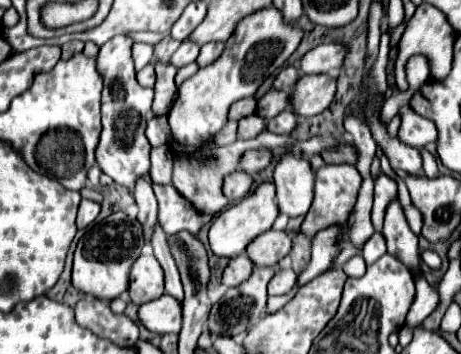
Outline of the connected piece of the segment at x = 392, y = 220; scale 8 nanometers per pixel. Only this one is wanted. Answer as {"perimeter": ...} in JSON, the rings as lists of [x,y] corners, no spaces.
{"perimeter":[[[392,200],[386,206],[384,214],[384,230],[382,230],[388,246],[388,254],[402,260],[408,268],[418,270],[420,252],[418,252],[418,236],[410,230],[400,200]]]}

